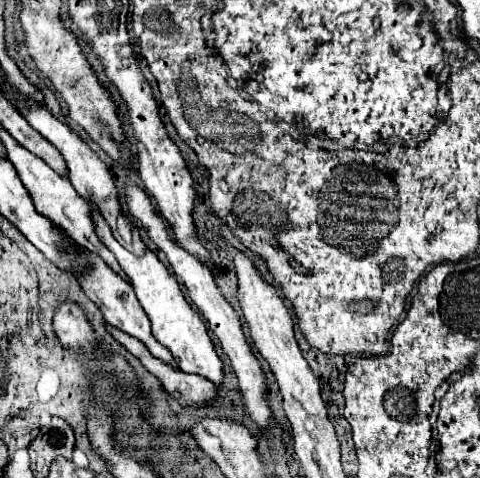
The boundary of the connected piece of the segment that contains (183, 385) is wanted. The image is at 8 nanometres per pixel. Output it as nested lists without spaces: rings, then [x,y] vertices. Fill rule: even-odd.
[[[105,323],[105,327],[111,333],[111,337],[115,341],[119,341],[131,355],[135,355],[143,363],[143,367],[149,373],[153,373],[161,381],[161,385],[183,407],[187,407],[187,405],[191,405],[191,407],[199,405],[201,407],[201,405],[207,405],[211,399],[215,399],[215,385],[209,379],[205,379],[201,375],[189,375],[189,373],[181,371],[179,367],[171,367],[165,361],[153,357],[149,353],[149,349],[141,341],[137,341],[135,337],[131,337],[131,335],[115,329],[109,323]]]

